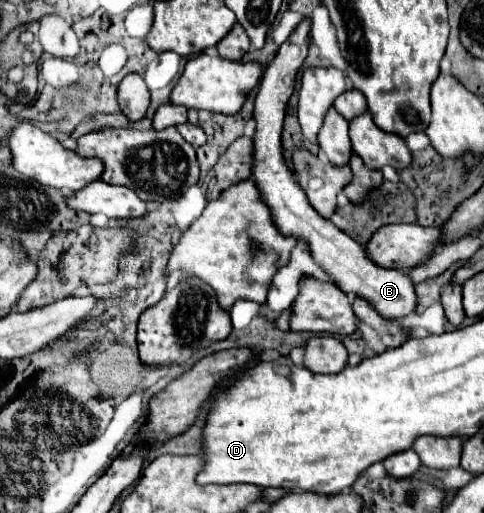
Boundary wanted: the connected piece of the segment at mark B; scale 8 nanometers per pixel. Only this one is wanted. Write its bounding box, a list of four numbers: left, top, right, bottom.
[251,21,417,319]

